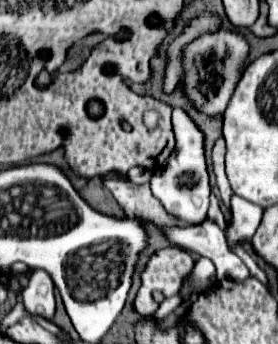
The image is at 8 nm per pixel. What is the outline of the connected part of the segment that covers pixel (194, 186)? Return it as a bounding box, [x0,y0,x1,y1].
[152,108,210,222]

